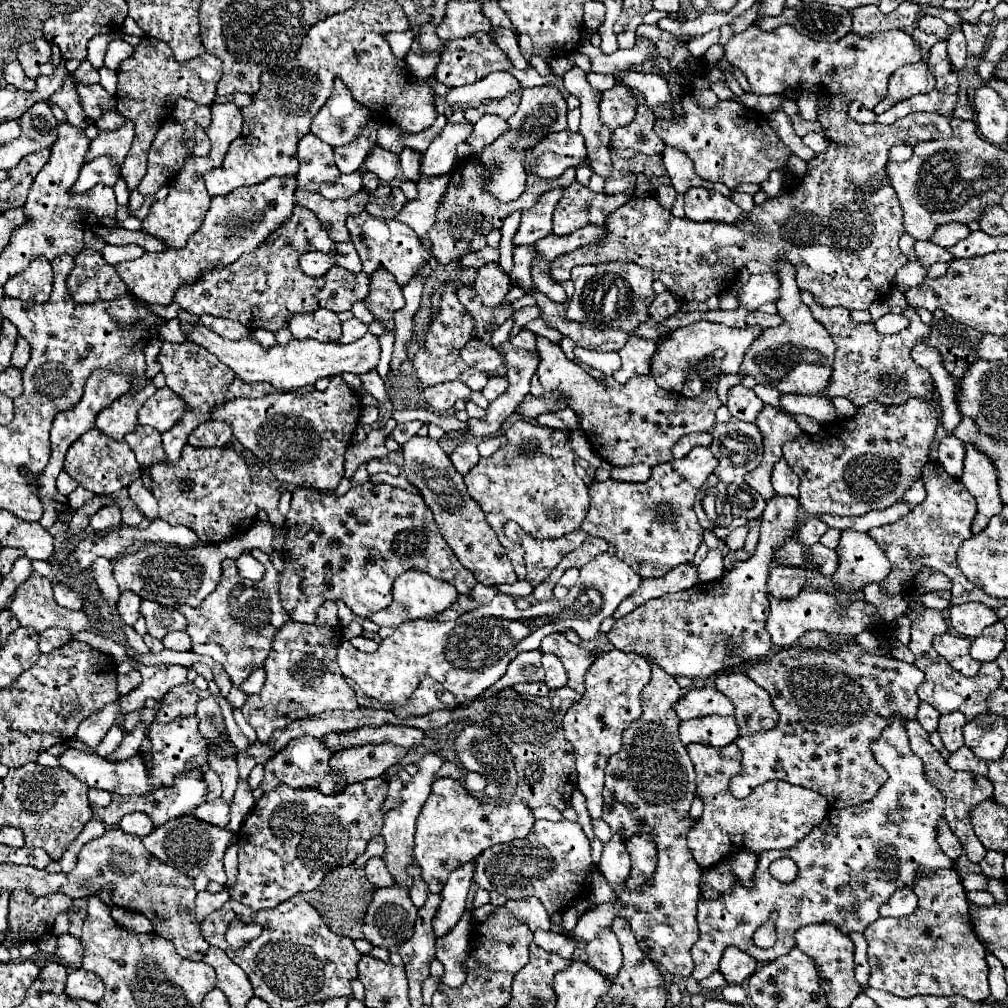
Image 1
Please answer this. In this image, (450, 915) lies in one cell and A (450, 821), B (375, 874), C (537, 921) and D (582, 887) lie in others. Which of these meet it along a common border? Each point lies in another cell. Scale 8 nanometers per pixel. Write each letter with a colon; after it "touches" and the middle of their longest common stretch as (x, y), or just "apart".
A: touches (451, 872)
B: apart
C: apart
D: touches (472, 872)

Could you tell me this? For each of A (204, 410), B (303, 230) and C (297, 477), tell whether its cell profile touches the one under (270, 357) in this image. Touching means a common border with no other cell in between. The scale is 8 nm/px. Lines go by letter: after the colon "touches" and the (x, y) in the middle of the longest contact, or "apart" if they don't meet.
A: touches (213, 355)
B: touches (191, 313)
C: touches (284, 390)

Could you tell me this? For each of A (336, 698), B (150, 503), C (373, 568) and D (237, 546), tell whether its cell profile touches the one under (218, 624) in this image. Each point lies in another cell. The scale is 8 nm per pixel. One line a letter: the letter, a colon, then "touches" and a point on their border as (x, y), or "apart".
A: touches (273, 638)
B: apart
C: touches (280, 599)
D: touches (215, 586)

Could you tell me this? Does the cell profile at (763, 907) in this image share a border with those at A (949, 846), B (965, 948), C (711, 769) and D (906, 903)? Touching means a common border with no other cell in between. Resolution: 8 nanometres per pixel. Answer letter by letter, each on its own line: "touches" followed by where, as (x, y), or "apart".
A: touches (939, 844)
B: touches (931, 874)
C: touches (800, 839)
D: touches (891, 896)

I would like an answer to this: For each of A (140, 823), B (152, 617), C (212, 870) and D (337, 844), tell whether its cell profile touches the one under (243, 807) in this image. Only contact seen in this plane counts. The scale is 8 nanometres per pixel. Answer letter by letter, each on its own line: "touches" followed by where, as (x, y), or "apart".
A: apart
B: apart
C: touches (230, 830)
D: touches (246, 817)

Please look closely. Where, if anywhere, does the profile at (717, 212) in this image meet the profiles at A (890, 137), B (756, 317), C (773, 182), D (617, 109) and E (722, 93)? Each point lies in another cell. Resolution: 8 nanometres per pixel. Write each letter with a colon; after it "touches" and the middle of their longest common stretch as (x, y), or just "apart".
A: touches (717, 220)
B: apart
C: apart
D: apart
E: apart

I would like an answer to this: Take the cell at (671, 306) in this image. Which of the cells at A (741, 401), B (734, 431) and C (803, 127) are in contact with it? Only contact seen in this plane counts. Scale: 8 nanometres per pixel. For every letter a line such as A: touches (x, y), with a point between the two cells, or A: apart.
A: apart
B: apart
C: apart

